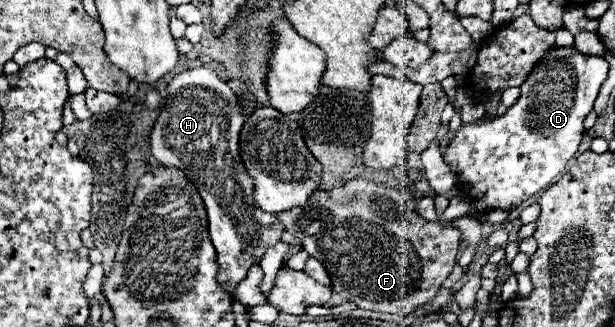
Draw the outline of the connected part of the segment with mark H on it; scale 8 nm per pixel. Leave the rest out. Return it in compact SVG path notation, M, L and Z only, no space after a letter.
M206 66L200 68L192 68L192 70L184 70L180 74L176 74L168 86L166 86L166 104L162 106L160 116L156 118L156 124L152 128L150 134L150 150L152 156L164 164L164 166L174 166L174 168L182 168L186 172L186 176L194 182L194 186L198 188L204 204L206 204L206 212L208 212L208 220L210 220L210 238L212 244L216 248L218 254L218 274L216 274L216 282L230 294L234 296L236 286L246 278L250 266L258 264L264 256L264 252L278 244L284 232L284 224L276 220L274 214L266 214L258 208L258 204L254 202L254 182L246 172L246 166L240 158L240 150L238 150L238 142L240 142L240 130L244 126L244 112L238 104L238 96L234 90L230 90L230 86L218 78L218 74Z

